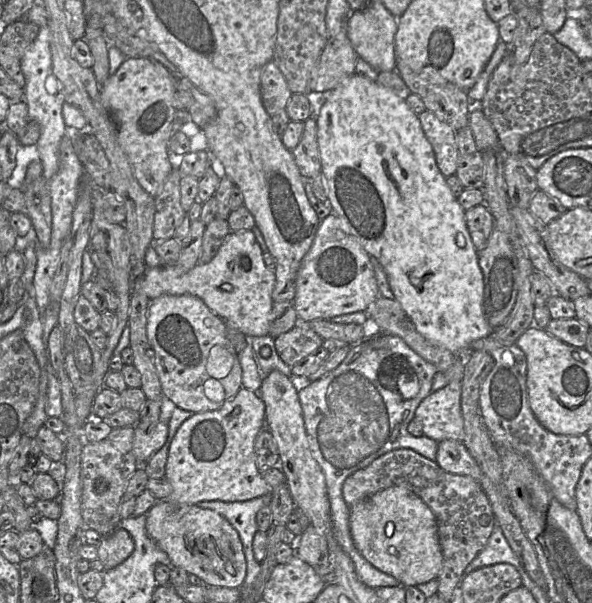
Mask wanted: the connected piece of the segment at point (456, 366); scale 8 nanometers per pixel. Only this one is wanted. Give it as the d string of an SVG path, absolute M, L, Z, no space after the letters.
M465 353L455 355L447 372L445 387L432 391L419 404L413 420L421 423L424 436L437 442L452 439L462 442L464 421L461 412L461 383L464 374Z

